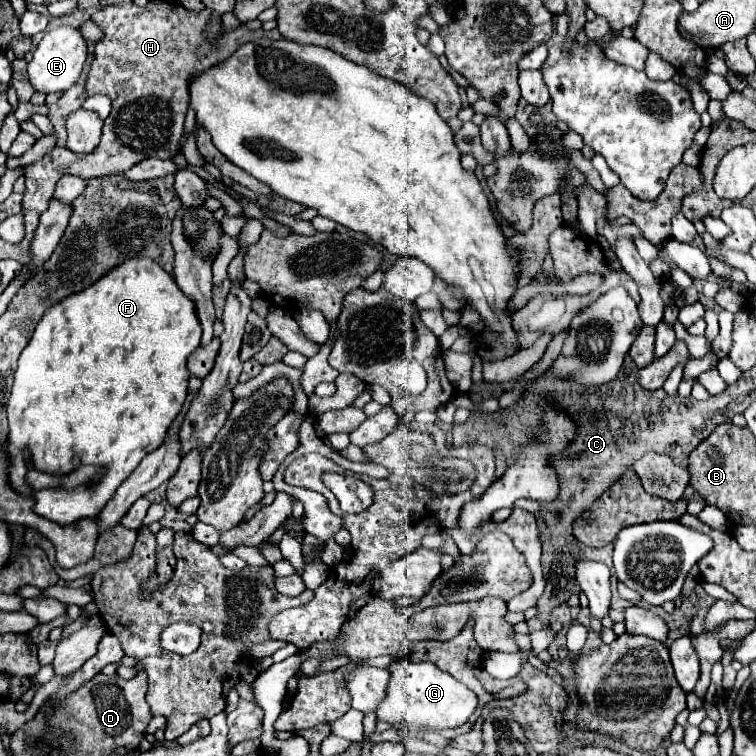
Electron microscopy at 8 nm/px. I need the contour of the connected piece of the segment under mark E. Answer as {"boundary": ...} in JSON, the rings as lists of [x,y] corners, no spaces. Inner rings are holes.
{"boundary":[[[63,25],[63,27],[47,31],[45,37],[41,39],[41,43],[37,45],[37,49],[33,51],[33,59],[27,69],[33,91],[43,93],[43,95],[67,91],[79,79],[85,57],[87,57],[87,47],[85,47],[85,41],[83,41],[83,35],[79,29]]]}

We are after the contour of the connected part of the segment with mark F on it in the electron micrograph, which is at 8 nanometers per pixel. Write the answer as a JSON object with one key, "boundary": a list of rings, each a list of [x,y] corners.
{"boundary":[[[133,257],[107,271],[99,281],[87,289],[67,295],[37,323],[33,337],[19,357],[13,391],[7,403],[9,435],[7,451],[11,457],[11,485],[19,493],[31,493],[25,483],[25,463],[21,463],[21,449],[29,449],[35,465],[49,473],[73,471],[73,461],[93,463],[105,467],[103,479],[93,487],[79,487],[75,491],[43,489],[35,493],[37,515],[43,515],[61,525],[83,517],[95,517],[113,491],[131,475],[139,461],[165,439],[171,421],[181,411],[187,395],[187,359],[199,347],[201,321],[197,317],[195,301],[185,295],[175,277],[161,269],[153,259]]]}

